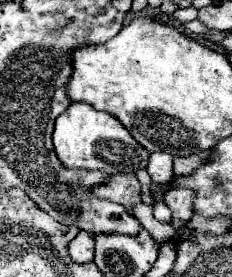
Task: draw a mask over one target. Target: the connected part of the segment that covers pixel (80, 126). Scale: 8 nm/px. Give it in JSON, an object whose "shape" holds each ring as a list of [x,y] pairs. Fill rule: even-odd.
{"shape":[[[72,102],[66,112],[56,118],[52,140],[64,168],[102,170],[106,174],[136,174],[146,168],[146,148],[140,146],[114,116],[98,112],[84,102]]]}

